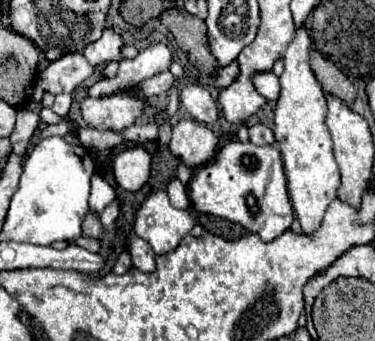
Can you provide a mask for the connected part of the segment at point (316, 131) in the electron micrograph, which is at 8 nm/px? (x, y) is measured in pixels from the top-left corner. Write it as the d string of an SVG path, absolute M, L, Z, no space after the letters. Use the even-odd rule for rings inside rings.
M302 24L284 54L286 68L280 76L282 92L274 110L274 136L284 160L288 194L306 234L314 232L322 224L324 212L328 204L336 198L336 190L340 186L340 172L332 154L332 138L328 136L326 128L326 96L310 68L310 46L312 40L308 36L308 28Z

